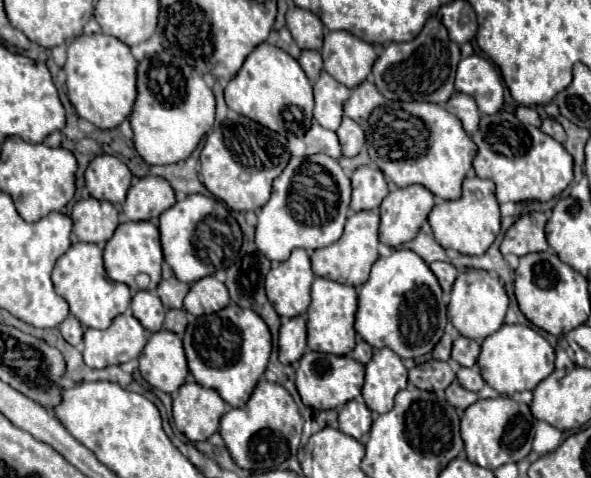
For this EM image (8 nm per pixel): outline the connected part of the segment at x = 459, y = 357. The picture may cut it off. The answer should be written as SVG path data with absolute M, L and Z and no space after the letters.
M460 336L456 342L454 342L454 348L452 348L452 360L458 362L460 366L474 366L476 360L480 356L480 342L476 340L470 340L470 338L464 338Z

